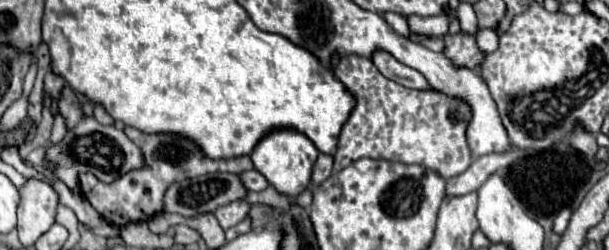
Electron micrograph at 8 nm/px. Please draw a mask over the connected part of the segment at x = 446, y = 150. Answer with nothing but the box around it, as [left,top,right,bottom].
[332,54,472,180]

